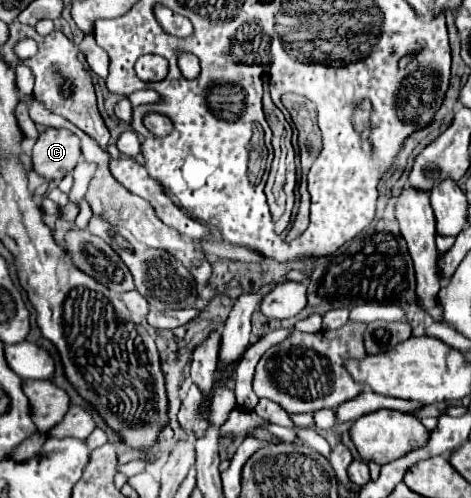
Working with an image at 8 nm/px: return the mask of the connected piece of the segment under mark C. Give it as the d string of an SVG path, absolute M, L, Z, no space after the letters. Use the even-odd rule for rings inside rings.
M46 129L32 147L34 171L48 181L62 181L80 159L80 139L68 129Z

